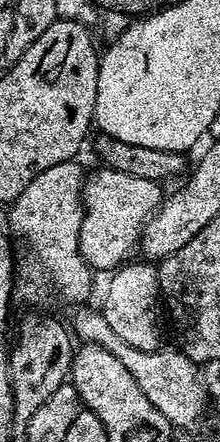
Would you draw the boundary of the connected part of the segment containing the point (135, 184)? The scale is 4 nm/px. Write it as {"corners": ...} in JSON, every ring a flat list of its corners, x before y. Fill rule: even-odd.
{"corners":[[99,167,99,172,94,172,85,177,80,189,82,194,82,225,80,226,80,254,90,265,91,269,110,268,114,270,127,259,130,247,135,247,136,241,141,237,142,228,147,220,158,211,163,203,164,195,160,189,159,181,140,178,132,174,124,174,115,168]]}

